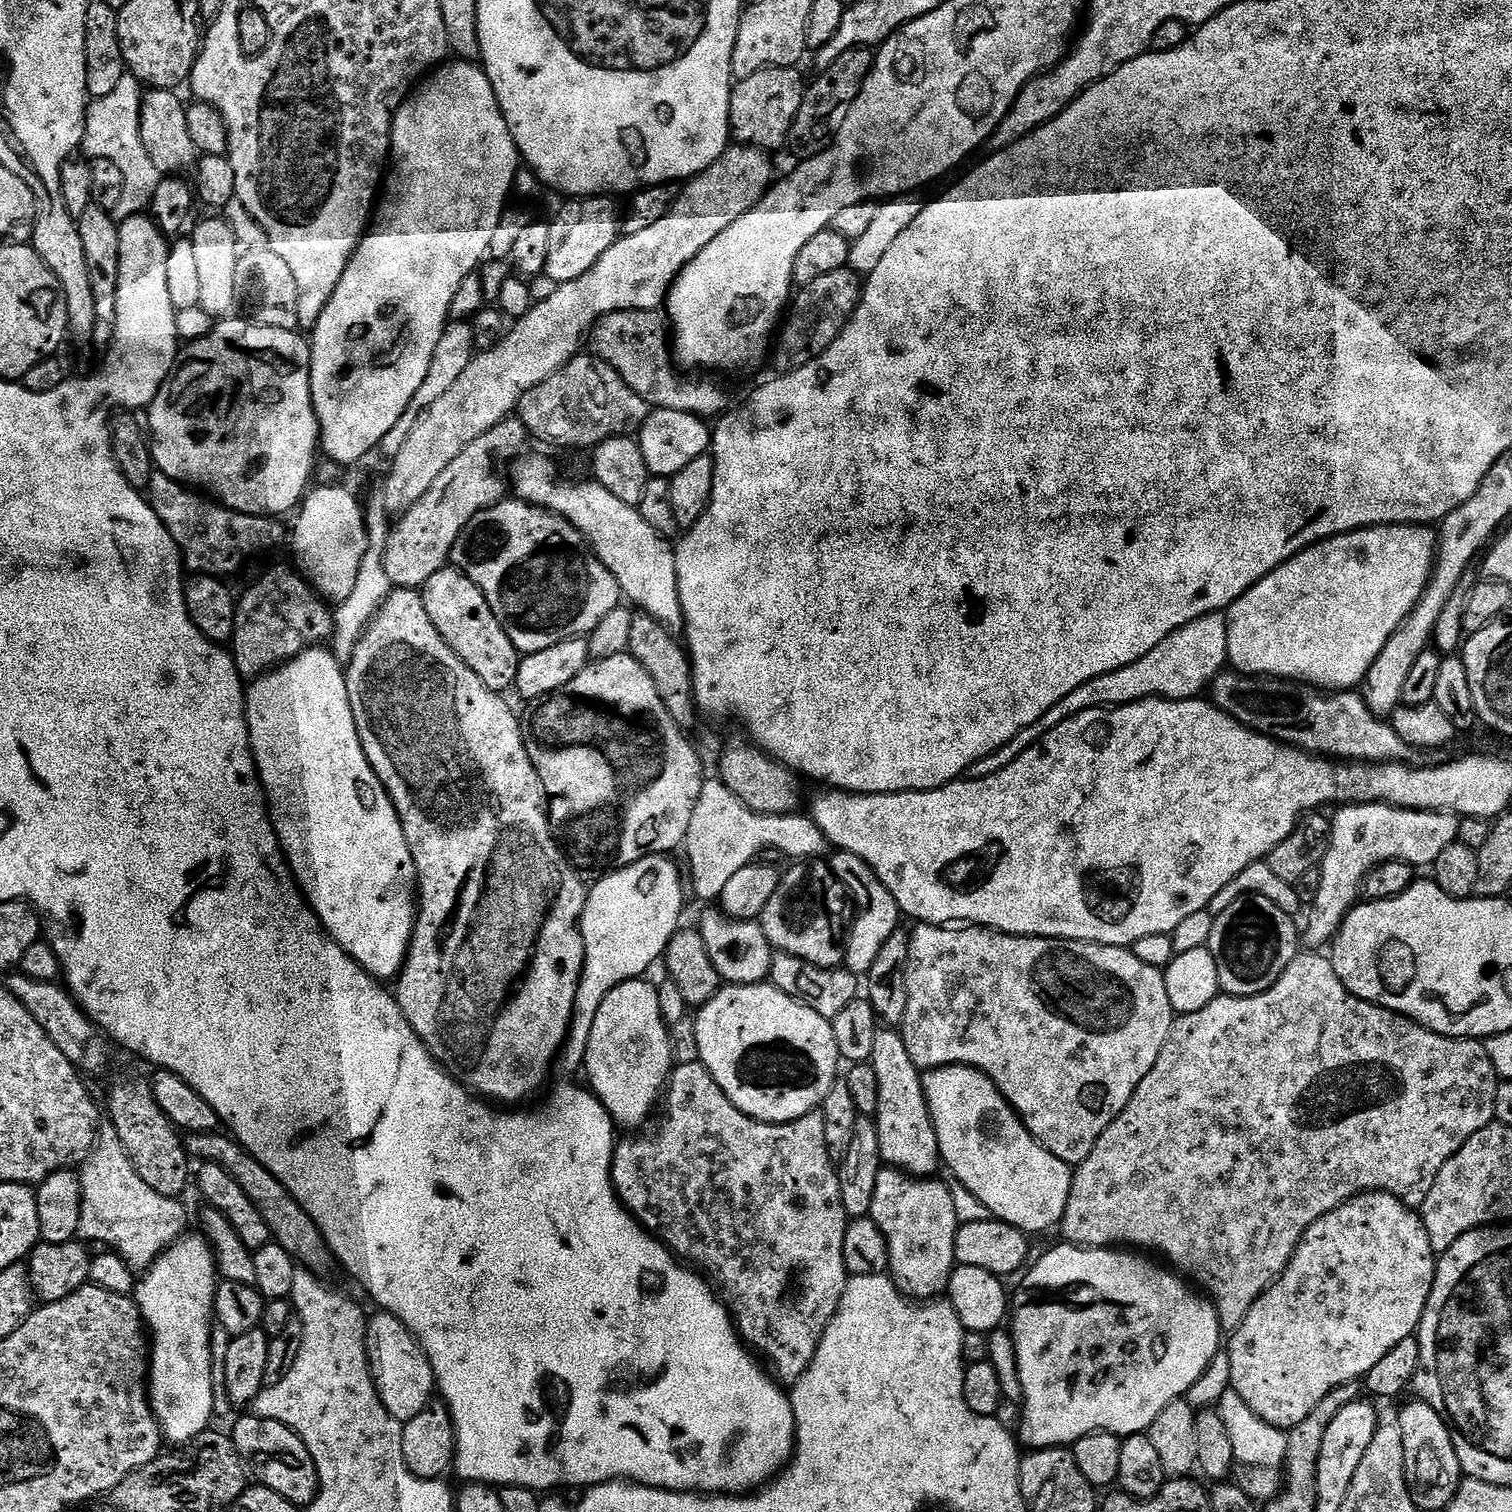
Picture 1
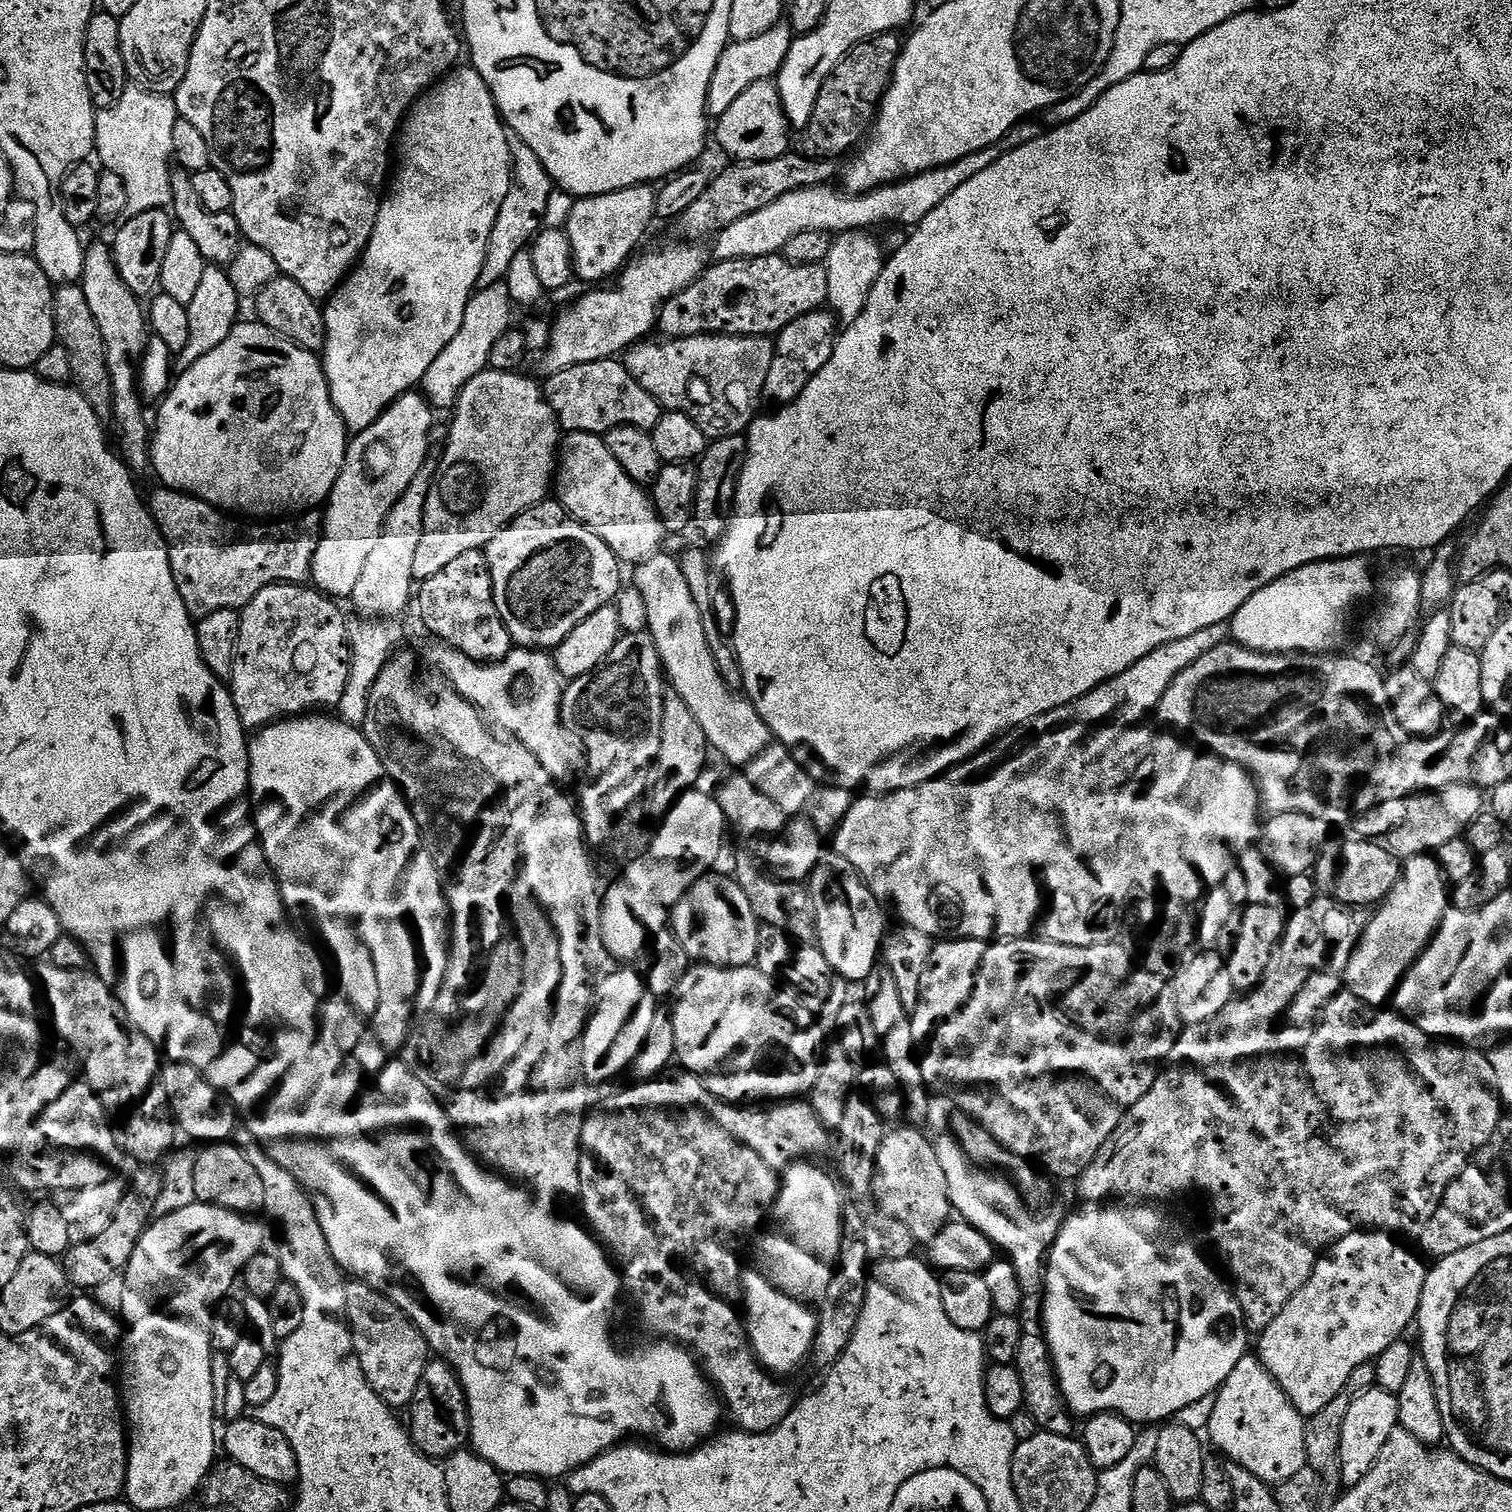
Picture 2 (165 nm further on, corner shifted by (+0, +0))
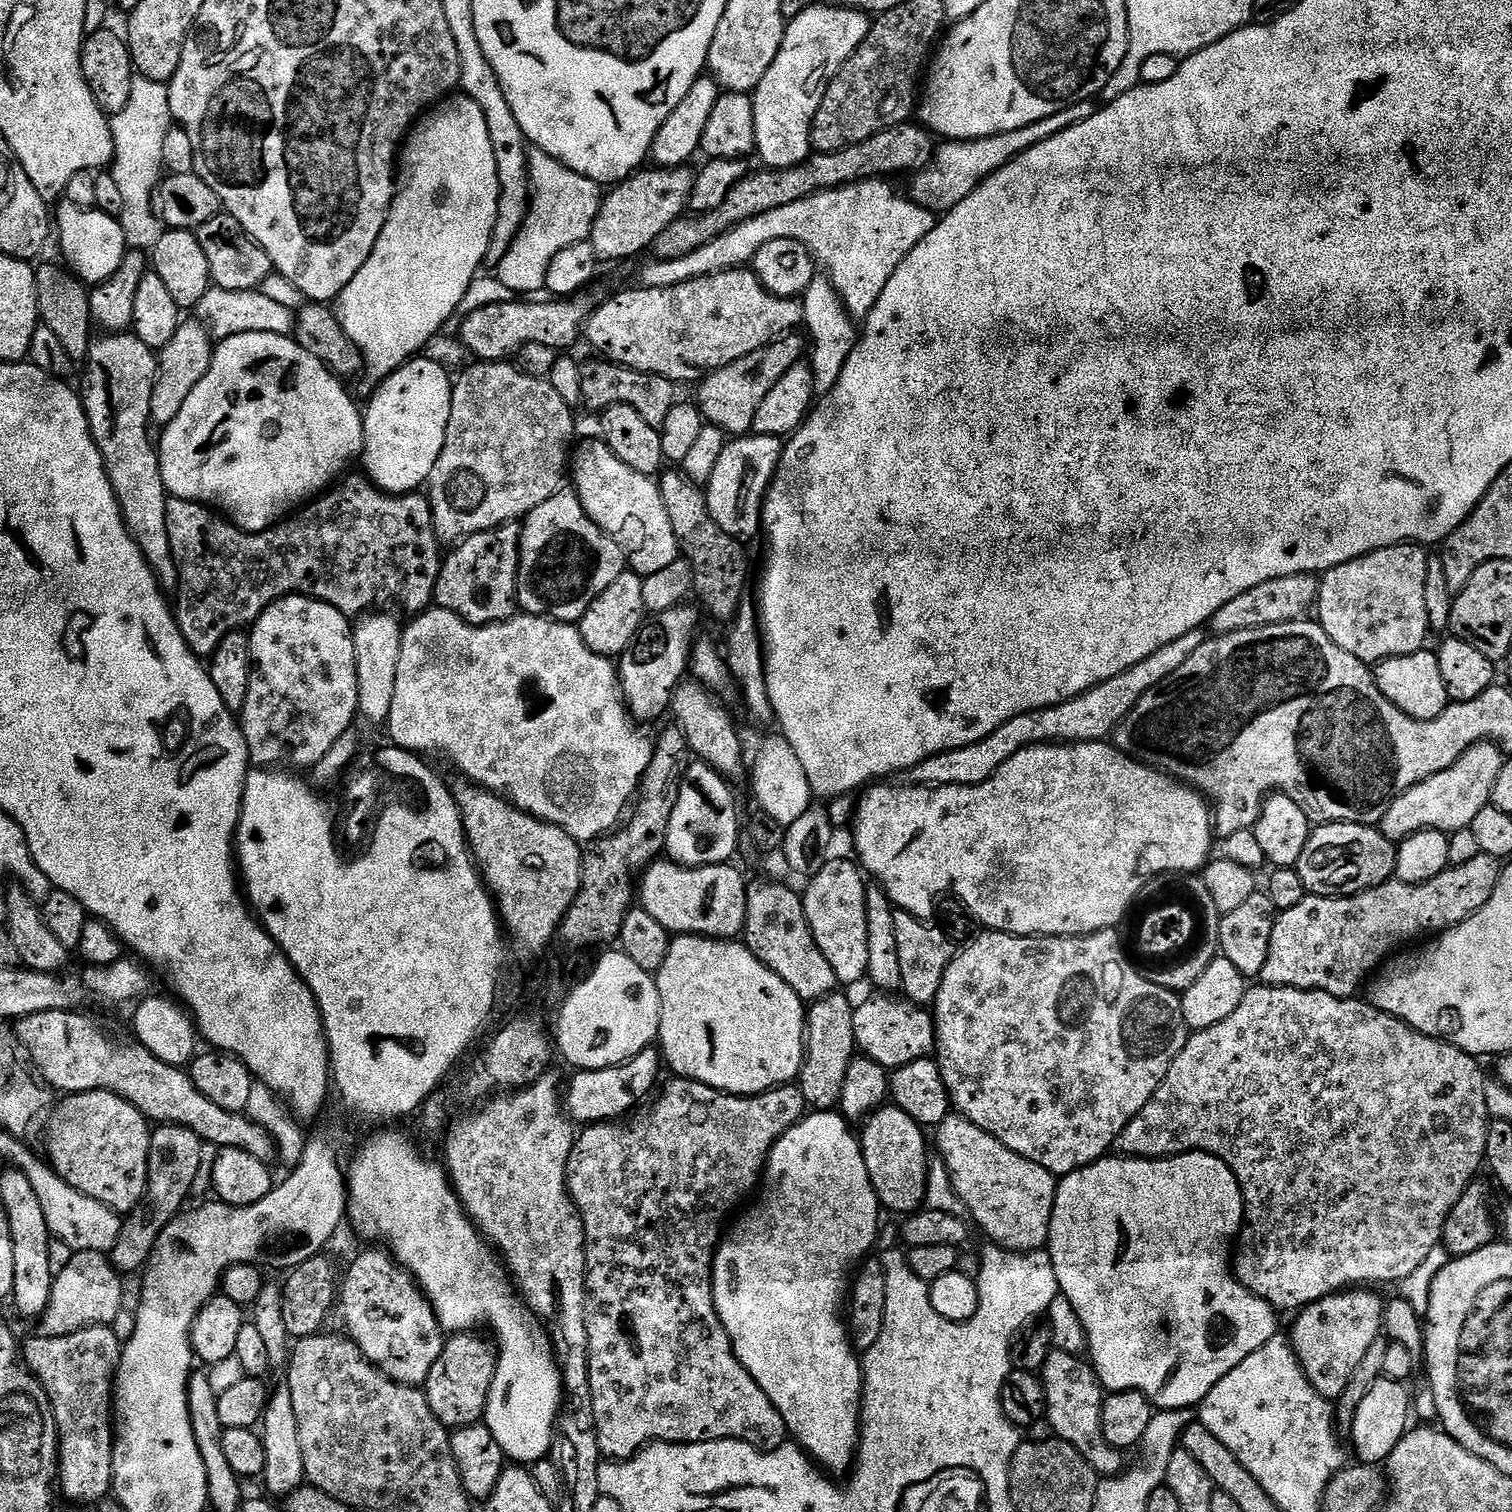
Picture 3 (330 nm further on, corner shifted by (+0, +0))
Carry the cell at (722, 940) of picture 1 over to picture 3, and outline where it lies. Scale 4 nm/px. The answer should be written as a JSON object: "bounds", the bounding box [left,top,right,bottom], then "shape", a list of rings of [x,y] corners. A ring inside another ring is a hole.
{"bounds":[638,858,748,941],"shape":[[[661,858],[644,869],[638,880],[638,904],[676,936],[708,936],[735,941],[744,931],[748,884],[731,863],[685,868]]]}

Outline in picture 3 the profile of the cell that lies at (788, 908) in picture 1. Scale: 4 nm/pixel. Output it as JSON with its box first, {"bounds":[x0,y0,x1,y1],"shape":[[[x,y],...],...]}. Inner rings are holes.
{"bounds":[670,682,745,782],"shape":[[[681,682],[672,695],[670,716],[673,716],[675,727],[686,738],[688,751],[699,763],[709,764],[717,775],[728,782],[735,782],[740,775],[745,775],[744,744],[740,741],[740,732],[732,722],[731,716],[719,708],[706,691],[704,685],[695,682]]]}

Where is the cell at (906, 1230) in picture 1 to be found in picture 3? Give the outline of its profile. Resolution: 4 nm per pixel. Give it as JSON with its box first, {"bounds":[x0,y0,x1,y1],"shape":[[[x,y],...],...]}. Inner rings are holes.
{"bounds":[860,1106,930,1214],"shape":[[[895,1106],[879,1108],[868,1117],[863,1128],[860,1148],[881,1209],[903,1214],[921,1211],[920,1203],[928,1192],[928,1148],[930,1152],[929,1141],[928,1144],[924,1141],[925,1129]]]}

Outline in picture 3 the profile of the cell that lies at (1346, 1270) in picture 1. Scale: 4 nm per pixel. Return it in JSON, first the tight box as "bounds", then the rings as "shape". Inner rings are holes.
{"bounds":[1290,1290,1384,1400],"shape":[[[1345,1290],[1328,1296],[1316,1304],[1299,1309],[1292,1324],[1290,1339],[1296,1357],[1300,1360],[1306,1378],[1327,1400],[1340,1399],[1350,1382],[1350,1374],[1358,1370],[1358,1362],[1366,1350],[1381,1339],[1384,1327],[1383,1299],[1379,1300],[1372,1290]]]}

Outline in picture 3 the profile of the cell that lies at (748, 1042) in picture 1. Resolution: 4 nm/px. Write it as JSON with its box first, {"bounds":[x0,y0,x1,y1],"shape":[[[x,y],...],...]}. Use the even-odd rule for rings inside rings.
{"bounds":[654,936,806,1096],"shape":[[[676,936],[670,950],[666,954],[666,962],[654,973],[658,998],[660,999],[660,1035],[658,1048],[662,1053],[665,1065],[673,1068],[677,1077],[693,1080],[699,1084],[710,1086],[719,1092],[728,1092],[731,1096],[757,1096],[768,1092],[771,1088],[778,1088],[793,1083],[799,1077],[800,1067],[804,1065],[806,1051],[806,1004],[801,1000],[774,970],[767,968],[760,959],[743,942],[731,940],[711,940],[708,936]]]}

